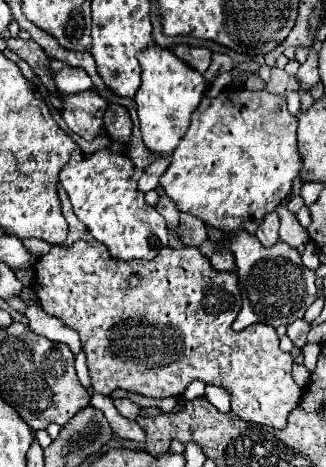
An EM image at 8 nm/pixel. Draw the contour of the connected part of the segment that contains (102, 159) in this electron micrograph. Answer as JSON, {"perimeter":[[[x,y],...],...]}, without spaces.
{"perimeter":[[[99,149],[79,163],[67,163],[59,173],[59,183],[67,191],[75,215],[97,241],[107,245],[113,257],[121,261],[153,259],[169,245],[165,219],[153,205],[147,205],[143,193],[137,191],[135,167],[127,155]]]}

